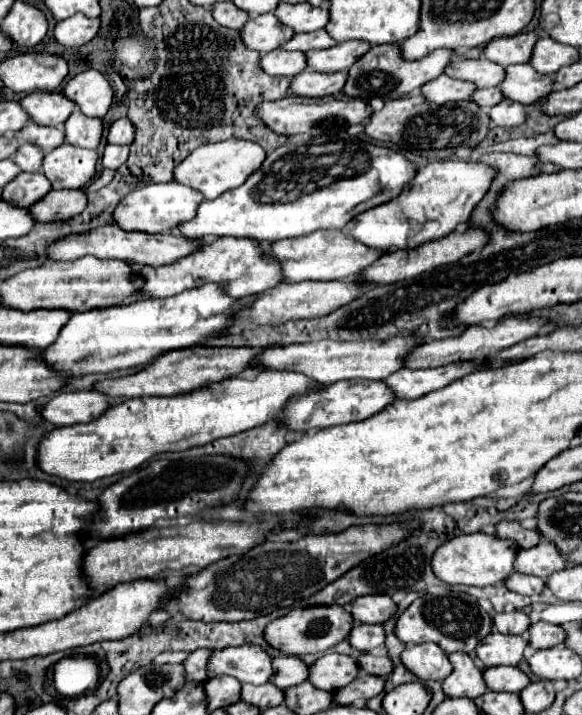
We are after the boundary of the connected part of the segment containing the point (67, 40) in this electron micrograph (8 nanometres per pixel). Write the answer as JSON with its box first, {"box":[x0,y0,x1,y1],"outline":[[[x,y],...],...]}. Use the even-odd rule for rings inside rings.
{"box":[53,15,99,47],"outline":[[[73,15],[59,21],[53,29],[53,37],[63,47],[81,47],[89,43],[99,33],[99,19],[89,19],[85,15]]]}

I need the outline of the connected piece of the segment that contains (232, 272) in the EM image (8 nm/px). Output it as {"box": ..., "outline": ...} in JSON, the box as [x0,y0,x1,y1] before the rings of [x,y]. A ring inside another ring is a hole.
{"box":[135,237,281,299],"outline":[[[221,237],[209,241],[201,249],[185,255],[185,259],[179,259],[177,263],[159,265],[159,267],[141,267],[139,271],[135,271],[135,275],[143,279],[143,285],[135,291],[135,299],[169,297],[185,289],[201,287],[205,283],[221,283],[221,287],[225,287],[225,291],[229,291],[233,299],[263,293],[281,283],[281,269],[277,261],[265,257],[263,251],[265,249],[259,243],[251,243],[251,239]]]}

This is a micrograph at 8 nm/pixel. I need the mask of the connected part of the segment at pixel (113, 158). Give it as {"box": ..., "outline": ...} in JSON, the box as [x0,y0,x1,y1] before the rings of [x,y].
{"box":[103,145,129,169],"outline":[[[107,145],[103,151],[103,167],[105,169],[119,169],[129,157],[127,145]]]}

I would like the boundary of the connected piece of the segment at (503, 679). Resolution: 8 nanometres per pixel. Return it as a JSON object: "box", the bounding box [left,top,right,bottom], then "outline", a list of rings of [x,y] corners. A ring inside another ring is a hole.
{"box":[483,667,531,689],"outline":[[[489,667],[483,671],[487,689],[525,689],[531,681],[517,667]]]}

